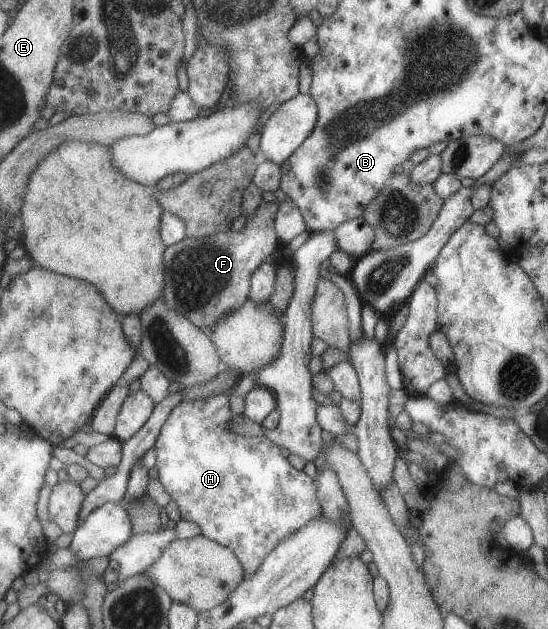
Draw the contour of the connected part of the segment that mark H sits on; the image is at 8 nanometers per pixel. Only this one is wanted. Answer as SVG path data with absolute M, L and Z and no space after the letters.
M223 393L213 395L213 397L207 397L197 401L180 401L173 406L173 409L167 414L165 423L159 430L157 439L154 441L156 462L154 463L155 469L157 469L157 479L162 485L165 493L167 493L169 499L175 503L179 510L181 520L185 520L191 523L195 523L199 529L201 529L201 535L205 536L215 543L219 543L223 547L227 547L235 559L239 561L243 568L244 577L253 575L261 561L267 557L269 551L273 551L273 547L277 543L281 543L285 537L293 535L295 531L299 531L301 527L305 527L309 521L313 521L317 515L321 515L321 507L319 499L317 499L317 489L315 487L314 478L307 476L302 470L296 470L293 468L287 459L279 451L279 447L264 437L249 437L243 435L237 435L229 429L229 421L233 419L233 413L229 409L229 398Z

